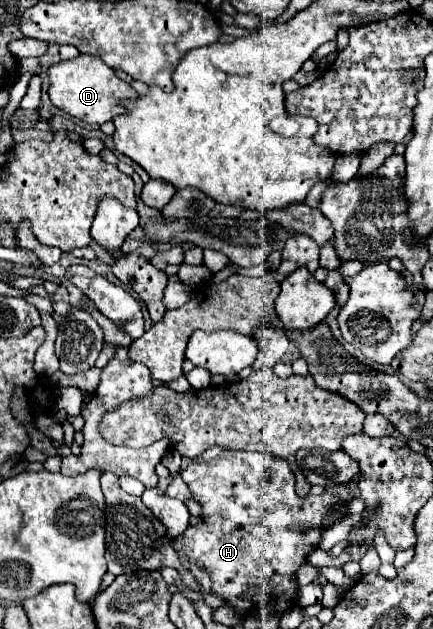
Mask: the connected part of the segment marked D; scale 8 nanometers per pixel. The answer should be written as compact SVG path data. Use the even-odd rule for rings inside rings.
M78 56L74 60L54 64L48 70L48 76L50 76L48 90L50 102L62 112L88 124L104 124L114 116L124 114L126 108L122 106L122 100L134 100L138 96L130 84L122 82L116 76L116 72L96 56Z

